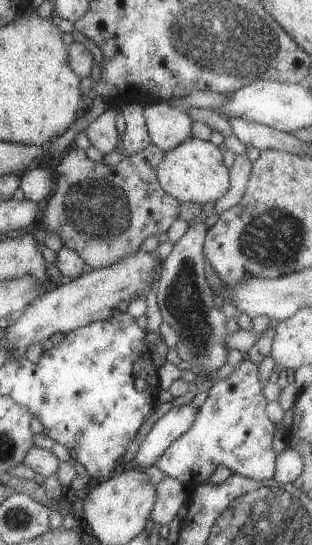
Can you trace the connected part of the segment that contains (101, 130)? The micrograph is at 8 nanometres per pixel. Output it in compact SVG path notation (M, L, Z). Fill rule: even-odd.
M106 107L94 121L90 122L83 131L90 145L99 153L110 153L118 150L120 134L114 128L114 116L118 112L115 107Z

